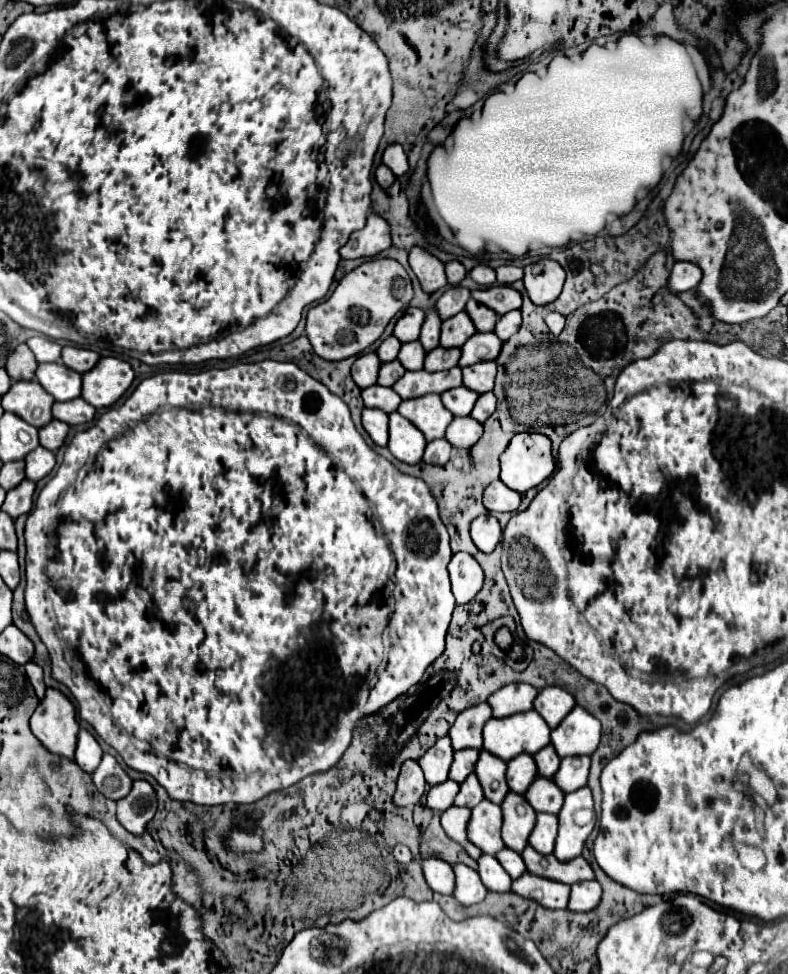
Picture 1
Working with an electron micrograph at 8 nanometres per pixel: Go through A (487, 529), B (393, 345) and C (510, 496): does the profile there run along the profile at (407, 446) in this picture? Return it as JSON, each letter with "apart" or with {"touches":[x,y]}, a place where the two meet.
{"A":"apart","B":"apart","C":"apart"}

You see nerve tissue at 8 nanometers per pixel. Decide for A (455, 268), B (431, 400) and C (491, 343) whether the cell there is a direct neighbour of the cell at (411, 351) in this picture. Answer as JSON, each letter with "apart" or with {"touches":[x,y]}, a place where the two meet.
{"A":"apart","B":"apart","C":"apart"}

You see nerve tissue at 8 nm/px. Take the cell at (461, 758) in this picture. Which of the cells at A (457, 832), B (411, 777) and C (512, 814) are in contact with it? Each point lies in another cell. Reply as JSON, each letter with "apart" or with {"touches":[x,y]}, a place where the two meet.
{"A":"apart","B":"apart","C":"apart"}

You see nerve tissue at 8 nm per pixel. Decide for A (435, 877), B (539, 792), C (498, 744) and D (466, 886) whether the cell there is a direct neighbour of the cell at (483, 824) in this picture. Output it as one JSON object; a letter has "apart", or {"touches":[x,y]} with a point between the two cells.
{"A":"apart","B":"apart","C":"apart","D":"apart"}

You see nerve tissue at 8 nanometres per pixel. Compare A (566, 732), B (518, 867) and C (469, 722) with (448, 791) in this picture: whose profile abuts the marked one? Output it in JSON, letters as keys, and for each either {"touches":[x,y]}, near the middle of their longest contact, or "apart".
{"A":"apart","B":"apart","C":"apart"}

